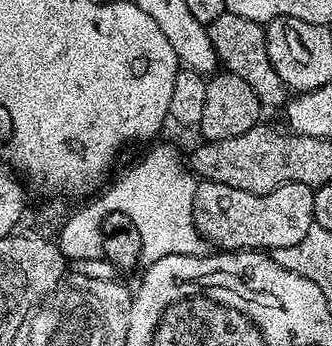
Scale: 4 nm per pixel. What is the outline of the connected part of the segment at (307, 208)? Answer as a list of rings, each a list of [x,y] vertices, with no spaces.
[[[200,180],[196,184],[193,199],[195,226],[207,242],[223,251],[270,251],[281,247],[293,247],[293,243],[301,243],[301,239],[305,239],[305,235],[315,224],[314,193],[315,189],[312,186],[296,181],[279,185],[268,193],[250,193],[237,187],[225,187],[225,183]]]

